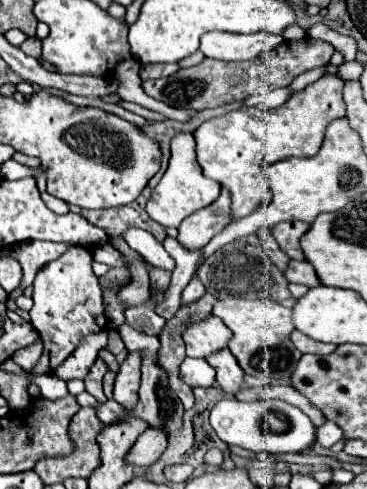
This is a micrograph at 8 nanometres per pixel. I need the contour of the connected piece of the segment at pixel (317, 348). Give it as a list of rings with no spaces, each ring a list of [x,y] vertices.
[[[298,330],[292,332],[290,340],[292,340],[292,344],[294,344],[302,354],[330,354],[332,350],[336,350],[336,346],[324,344],[324,342],[316,342],[316,340],[304,336],[304,334],[298,332]]]

